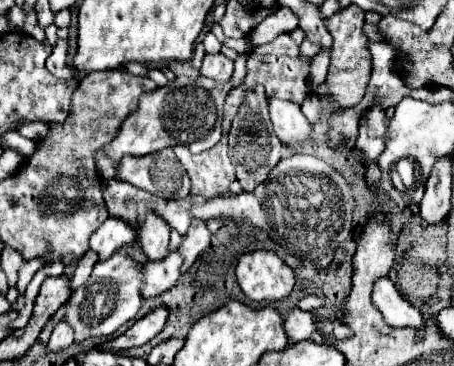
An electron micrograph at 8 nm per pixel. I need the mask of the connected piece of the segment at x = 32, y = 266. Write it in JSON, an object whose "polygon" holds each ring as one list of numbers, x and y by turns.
{"polygon":[[37,257,25,262,25,264,22,266,18,273,18,280,16,283,19,294,25,292,34,274,45,264,46,260,43,257]]}

